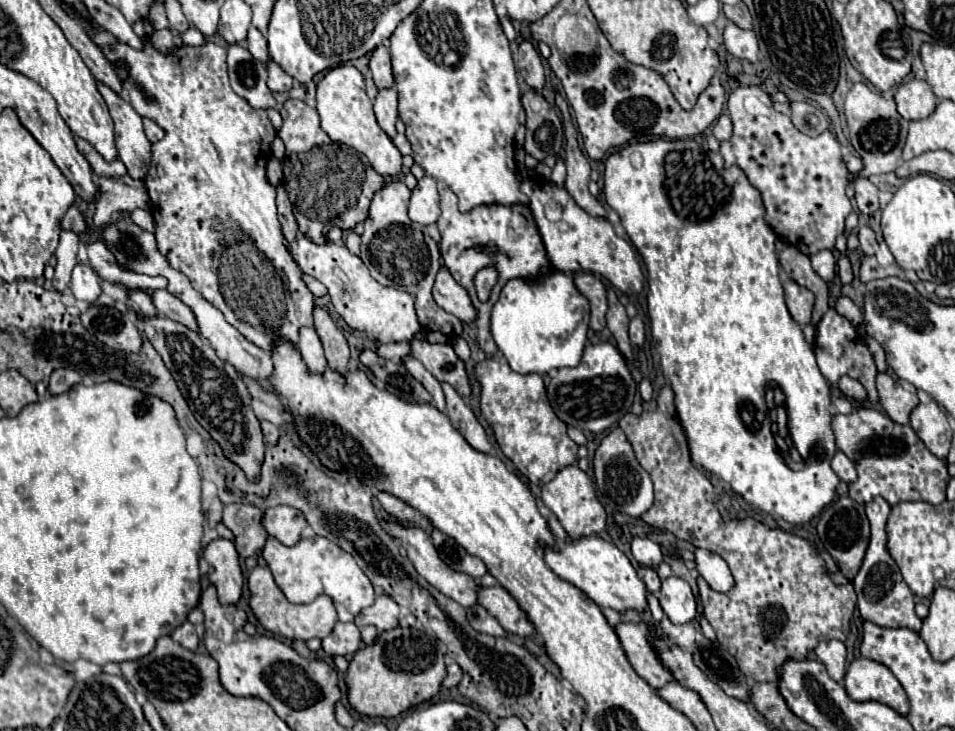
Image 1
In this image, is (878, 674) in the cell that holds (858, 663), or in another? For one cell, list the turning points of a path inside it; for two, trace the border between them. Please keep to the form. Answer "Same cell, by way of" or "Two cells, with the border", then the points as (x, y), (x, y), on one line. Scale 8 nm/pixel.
Same cell, by way of (868, 665)

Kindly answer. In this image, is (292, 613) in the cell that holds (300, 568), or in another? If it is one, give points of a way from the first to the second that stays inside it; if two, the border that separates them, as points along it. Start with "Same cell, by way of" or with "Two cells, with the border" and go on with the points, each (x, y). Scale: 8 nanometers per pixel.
Two cells, with the border (266, 566), (269, 567), (275, 584), (285, 594), (287, 600), (293, 604), (310, 604), (320, 595), (330, 596), (337, 611), (338, 621)

